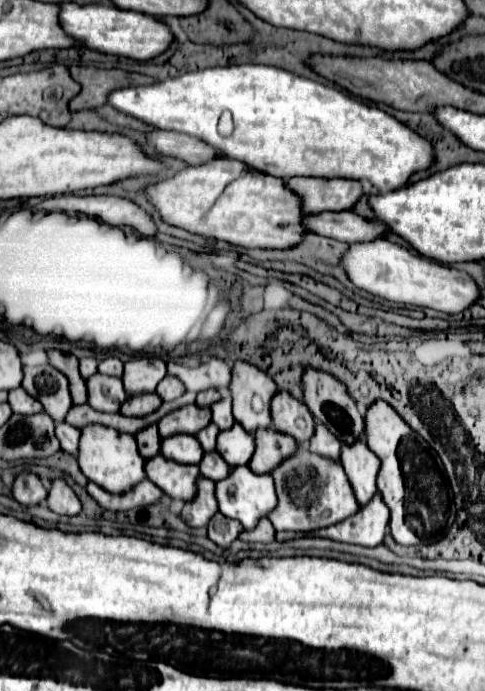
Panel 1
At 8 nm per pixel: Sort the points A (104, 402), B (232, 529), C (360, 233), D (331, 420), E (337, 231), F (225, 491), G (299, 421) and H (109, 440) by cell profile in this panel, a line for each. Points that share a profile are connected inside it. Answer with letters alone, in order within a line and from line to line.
A
B
C E
D
F
G
H

